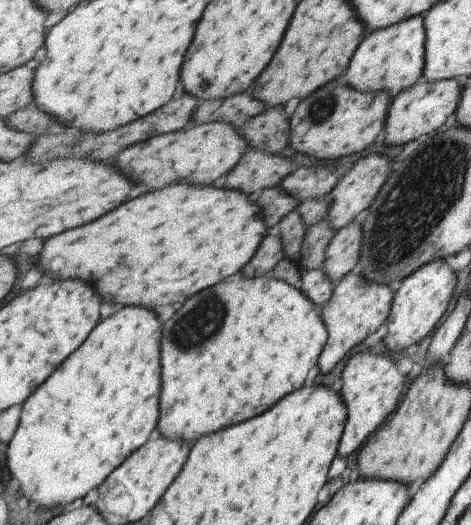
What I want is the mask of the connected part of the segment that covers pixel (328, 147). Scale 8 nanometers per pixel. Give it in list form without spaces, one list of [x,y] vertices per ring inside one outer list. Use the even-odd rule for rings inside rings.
[[[344,78],[330,82],[299,102],[290,121],[290,146],[299,154],[321,162],[334,162],[371,146],[386,127],[393,97],[388,92],[364,93],[345,84]]]

